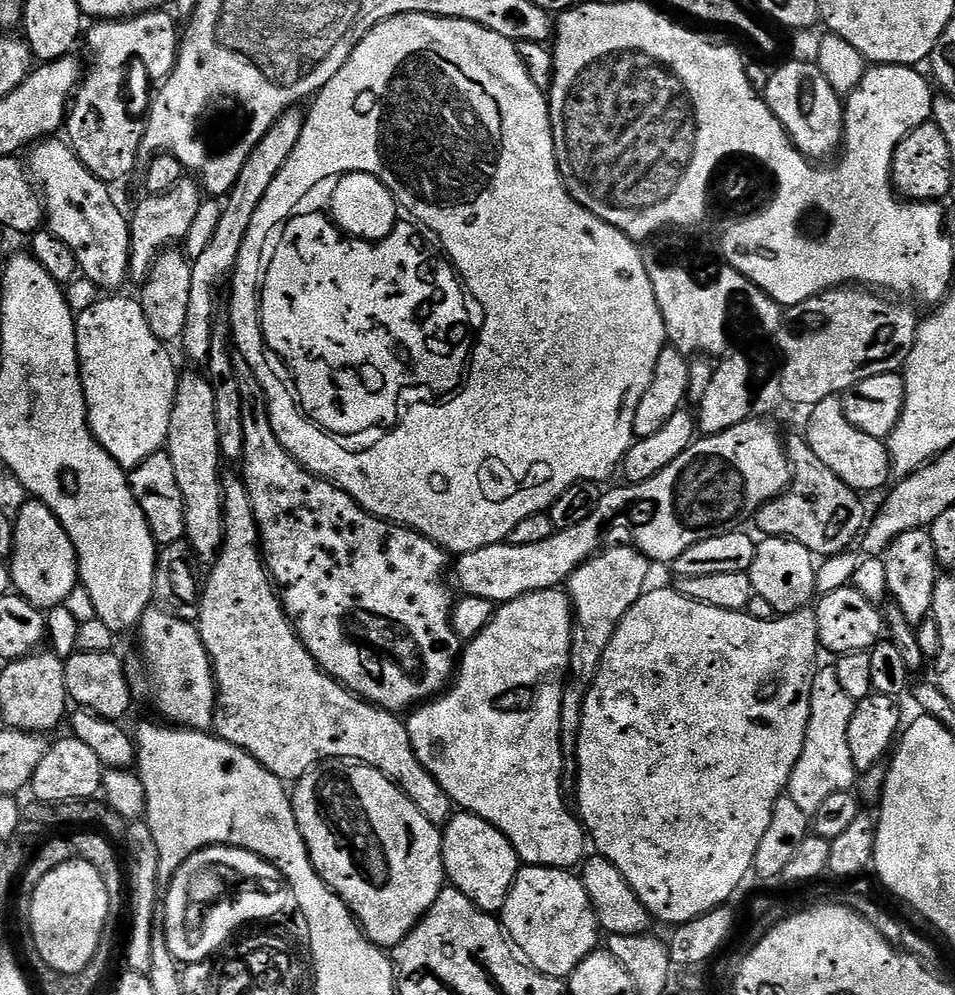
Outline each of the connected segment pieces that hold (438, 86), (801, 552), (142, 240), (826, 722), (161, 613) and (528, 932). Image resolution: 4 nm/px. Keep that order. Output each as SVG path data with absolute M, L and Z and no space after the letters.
M407 12L384 20L369 30L366 38L362 38L362 42L350 54L346 66L342 66L342 70L338 70L338 74L334 74L334 78L326 82L326 86L316 93L311 104L312 109L307 109L304 117L298 146L294 146L294 154L290 154L286 166L282 166L274 182L270 182L266 198L262 198L258 210L254 210L250 230L242 242L240 257L236 260L234 275L230 280L230 323L235 351L252 367L262 390L268 395L268 413L272 415L272 425L278 442L313 476L321 476L323 480L330 481L346 494L350 494L350 498L358 501L370 514L421 532L449 554L463 554L482 550L482 546L503 544L511 537L518 522L539 512L548 512L562 490L583 480L604 482L615 468L617 471L623 465L625 454L631 450L634 443L634 414L638 410L638 402L642 402L642 394L646 394L646 386L650 386L650 378L654 378L658 354L662 354L668 339L666 326L662 322L662 310L658 310L658 298L654 298L654 286L650 286L648 264L636 249L639 248L637 241L631 240L626 233L618 231L614 226L602 222L602 218L590 214L590 210L586 210L564 189L564 180L560 177L556 161L545 89L539 88L531 78L527 66L519 56L517 45L502 38L502 34L494 30L469 20L454 20L451 16L427 16L421 12Z
M769 536L757 543L756 557L747 573L753 593L766 598L766 602L774 606L777 614L787 614L805 611L813 603L817 595L816 568L818 572L817 557L810 550L806 550L802 542L787 540L785 536Z
M195 179L179 180L170 190L157 196L145 195L144 201L130 212L130 262L128 263L129 277L134 281L143 282L148 279L150 270L161 252L179 245L187 238L190 226L197 217L202 203L202 188Z
M821 667L812 679L806 742L786 789L787 796L794 798L795 804L801 810L806 810L810 818L818 810L818 806L822 806L822 802L830 798L830 794L849 791L857 783L854 758L850 758L850 738L846 738L855 709L856 701L850 698L850 694L846 694L846 690L842 690L842 682L838 682L835 667Z
M150 606L142 614L139 632L140 656L144 659L144 676L148 679L148 696L153 706L173 726L208 732L216 722L216 675L212 673L212 663L200 637L199 627L193 621L178 618L175 612L163 606Z
M535 866L521 867L520 873L512 883L510 894L504 903L502 923L505 933L513 945L518 949L519 955L531 964L537 972L567 978L572 971L592 952L597 951L596 944L602 940L602 929L596 920L596 911L592 908L590 898L584 889L584 881L579 875L562 868L537 868Z

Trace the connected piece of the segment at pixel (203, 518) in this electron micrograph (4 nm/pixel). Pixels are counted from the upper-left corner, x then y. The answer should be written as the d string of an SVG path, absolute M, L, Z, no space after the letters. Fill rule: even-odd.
M179 373L176 381L174 410L170 414L170 430L166 451L174 462L174 478L182 490L186 530L184 535L193 553L207 562L215 561L224 541L224 476L220 472L222 457L219 448L214 386L207 375Z

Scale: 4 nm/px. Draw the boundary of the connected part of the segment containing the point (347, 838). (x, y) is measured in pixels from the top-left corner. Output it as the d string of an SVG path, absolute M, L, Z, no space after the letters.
M325 762L312 768L305 776L301 776L299 780L295 781L291 798L294 818L298 822L298 830L302 834L302 838L306 842L306 850L310 854L314 870L318 870L318 874L326 882L326 886L334 889L338 898L342 898L342 902L346 902L346 906L356 917L356 923L363 928L364 935L370 942L374 942L379 948L385 950L395 948L402 942L402 938L406 938L406 934L410 934L410 930L414 930L416 923L428 913L430 906L434 906L438 894L446 887L441 829L432 824L430 818L426 818L426 814L422 814L422 810L418 810L418 806L414 806L411 798L403 792L392 777L385 776L384 773L379 772L376 768L371 768L368 764Z

